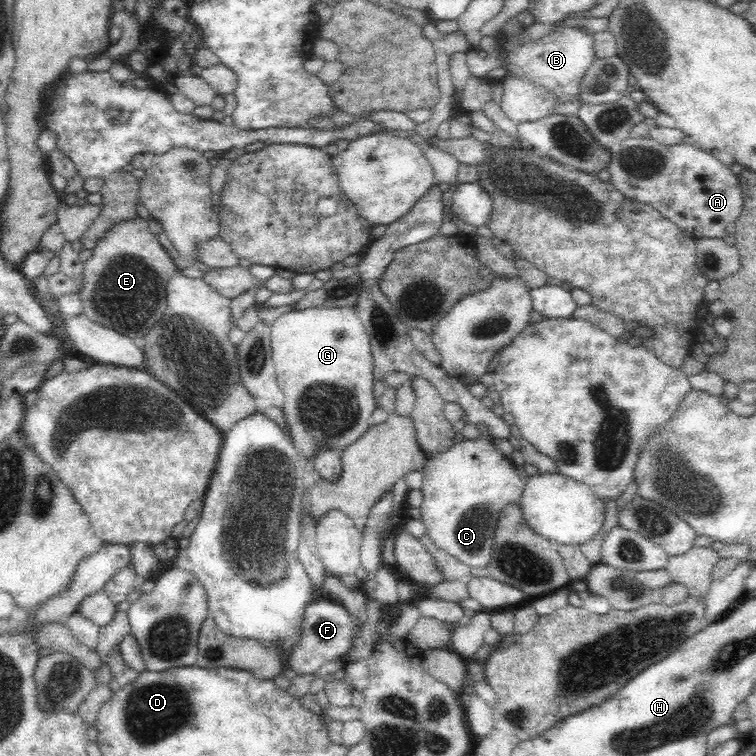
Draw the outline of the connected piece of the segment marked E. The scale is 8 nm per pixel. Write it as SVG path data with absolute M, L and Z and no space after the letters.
M138 215L133 219L114 223L98 240L98 244L92 248L92 255L84 262L81 275L84 284L79 295L83 305L83 314L95 324L120 332L132 340L144 336L164 316L167 309L166 284L173 272L178 270L166 249L160 245L158 237L150 231L148 221L149 218L144 219Z

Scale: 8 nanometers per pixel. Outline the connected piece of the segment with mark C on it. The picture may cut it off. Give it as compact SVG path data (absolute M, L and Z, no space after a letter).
M480 434L475 439L464 439L435 458L428 458L422 470L421 491L423 500L420 506L422 522L440 553L456 557L470 568L484 568L492 556L492 543L497 520L504 505L519 504L525 481L518 475L514 464L493 446L491 434Z

